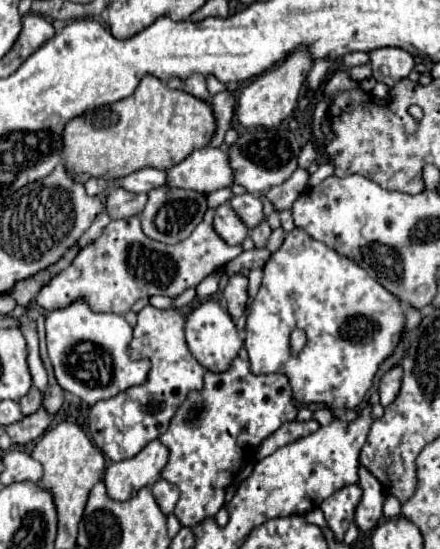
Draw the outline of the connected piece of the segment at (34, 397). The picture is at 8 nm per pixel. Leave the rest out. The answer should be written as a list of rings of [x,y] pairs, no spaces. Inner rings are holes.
[[[31,386],[31,390],[19,400],[19,404],[21,404],[21,410],[25,416],[33,414],[35,410],[41,408],[41,392],[35,386]]]

